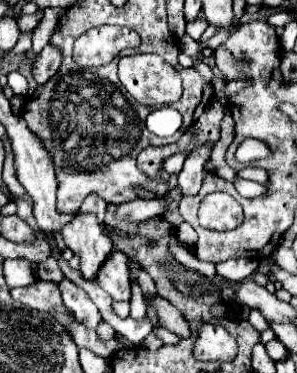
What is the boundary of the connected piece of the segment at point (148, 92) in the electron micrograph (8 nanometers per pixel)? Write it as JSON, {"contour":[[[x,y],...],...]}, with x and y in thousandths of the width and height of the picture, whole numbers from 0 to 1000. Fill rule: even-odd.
{"contour":[[[535,147],[414,153],[401,217],[475,282],[569,282],[609,260],[609,201]]]}

